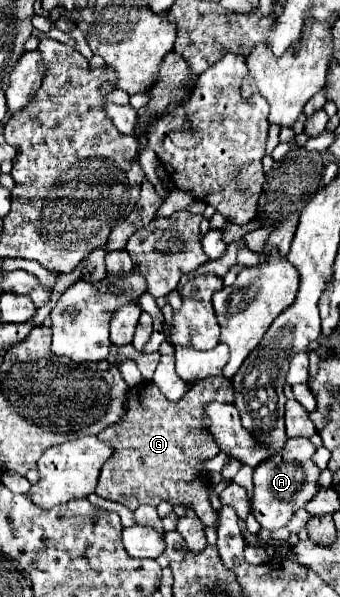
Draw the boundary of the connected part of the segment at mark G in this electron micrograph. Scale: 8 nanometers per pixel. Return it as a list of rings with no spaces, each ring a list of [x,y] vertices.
[[[208,377],[208,379],[198,381],[198,385],[192,385],[190,391],[186,393],[186,403],[182,403],[182,401],[170,403],[154,383],[142,383],[140,387],[130,389],[130,405],[128,405],[126,417],[122,417],[122,421],[118,421],[118,425],[110,425],[110,429],[104,429],[100,433],[102,439],[110,439],[110,443],[114,447],[114,455],[102,467],[96,495],[122,503],[122,505],[128,505],[128,509],[132,509],[132,511],[144,503],[156,507],[160,501],[168,501],[170,505],[194,505],[194,511],[202,519],[202,523],[216,527],[218,513],[212,509],[212,505],[208,501],[212,483],[210,483],[210,475],[202,469],[202,461],[218,455],[220,449],[214,443],[214,439],[210,437],[210,433],[206,433],[202,409],[210,401],[230,403],[234,397],[232,393],[234,393],[234,389],[232,389],[232,385],[226,385],[224,377]]]

